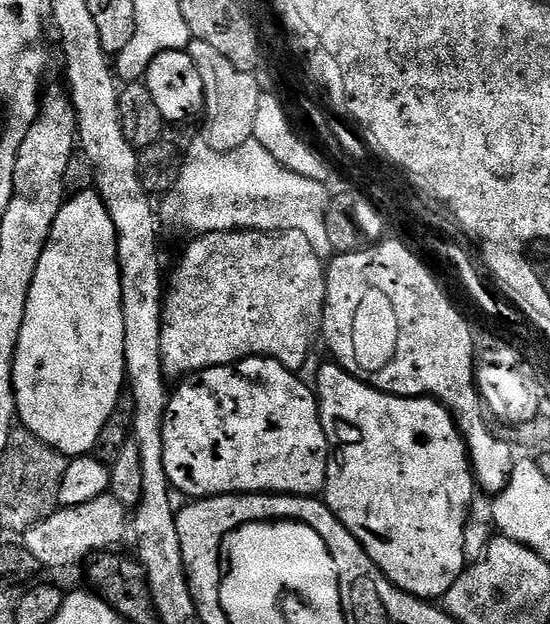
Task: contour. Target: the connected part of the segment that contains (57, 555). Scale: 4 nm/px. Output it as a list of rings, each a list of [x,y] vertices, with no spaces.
[[[108,494],[93,498],[93,502],[85,502],[81,506],[60,507],[49,518],[37,522],[37,526],[22,533],[21,544],[44,569],[67,568],[78,560],[86,561],[92,554],[114,549],[115,543],[126,532],[128,535],[129,510],[124,504],[117,502],[117,498]]]

